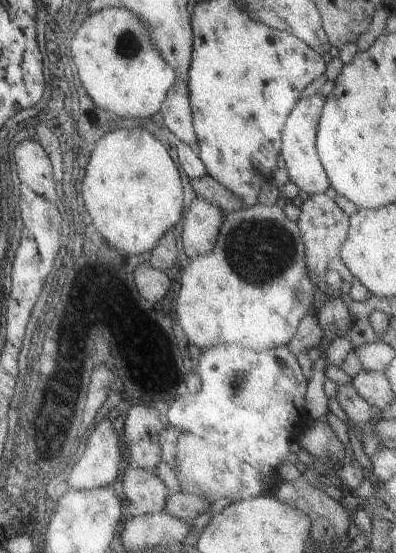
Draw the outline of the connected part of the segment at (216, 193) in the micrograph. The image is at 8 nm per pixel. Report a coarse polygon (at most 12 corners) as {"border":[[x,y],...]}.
{"border":[[210,176],[191,178],[195,196],[224,213],[236,211],[240,198]]}

